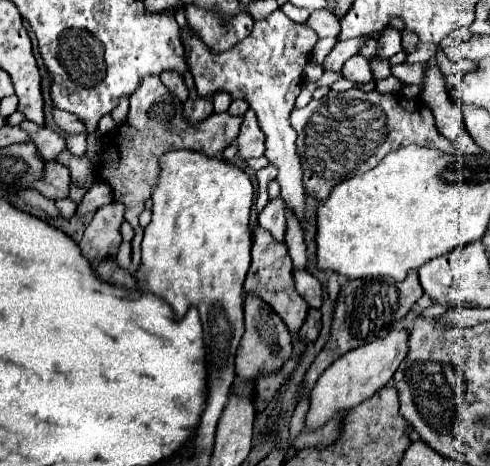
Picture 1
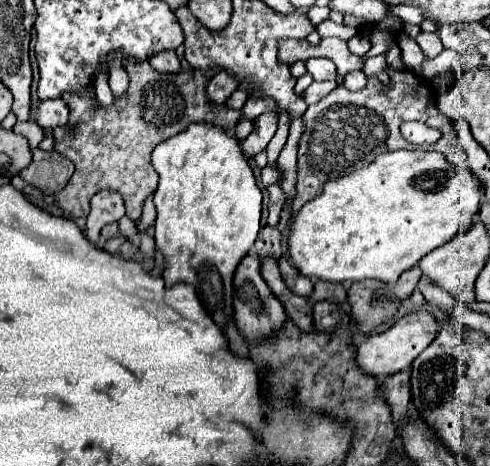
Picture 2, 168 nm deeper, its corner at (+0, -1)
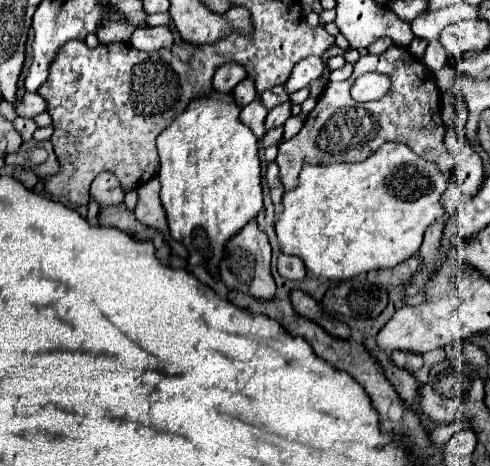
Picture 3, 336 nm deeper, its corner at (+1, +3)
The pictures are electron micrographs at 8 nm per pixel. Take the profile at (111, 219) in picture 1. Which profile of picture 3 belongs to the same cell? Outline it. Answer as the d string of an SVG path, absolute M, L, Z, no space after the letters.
M102 172L94 178L92 188L90 188L90 196L100 206L114 206L124 200L124 190L112 172Z

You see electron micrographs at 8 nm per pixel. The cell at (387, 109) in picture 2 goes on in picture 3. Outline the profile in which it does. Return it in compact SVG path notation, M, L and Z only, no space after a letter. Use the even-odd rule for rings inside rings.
M392 44L384 54L364 54L354 64L354 72L342 84L326 84L316 108L308 114L302 130L288 142L280 144L278 166L286 190L294 188L304 164L334 164L334 162L362 162L374 154L384 142L402 142L414 154L434 162L444 176L456 168L456 156L446 146L446 128L440 118L442 102L436 76L420 60L410 56L406 48ZM366 72L382 72L390 76L390 90L372 102L356 102L350 96L352 82Z

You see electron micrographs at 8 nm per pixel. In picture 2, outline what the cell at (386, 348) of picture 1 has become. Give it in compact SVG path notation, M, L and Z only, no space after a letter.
M411 312L397 320L389 330L383 334L373 334L365 338L361 344L357 344L355 360L359 364L361 372L369 372L369 376L377 376L377 380L385 380L387 376L393 376L395 372L401 372L411 366L411 362L433 342L437 332L437 320L429 312Z

